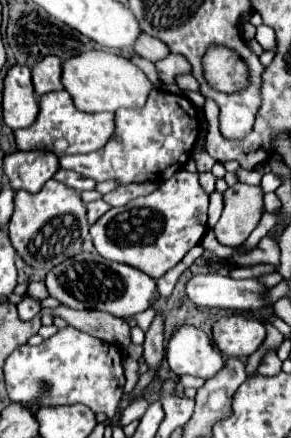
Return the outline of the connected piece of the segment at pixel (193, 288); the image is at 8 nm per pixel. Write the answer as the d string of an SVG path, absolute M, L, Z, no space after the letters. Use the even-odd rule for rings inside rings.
M219 272L197 274L185 284L187 298L199 308L255 310L265 308L265 286L259 280L233 280Z

